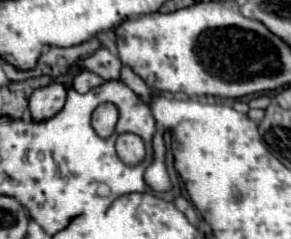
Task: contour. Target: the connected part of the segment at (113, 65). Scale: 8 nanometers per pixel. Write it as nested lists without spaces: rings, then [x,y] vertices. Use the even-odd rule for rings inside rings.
[[[99,47],[99,51],[95,51],[93,55],[81,59],[77,65],[79,65],[81,69],[87,69],[87,71],[97,73],[97,75],[103,77],[105,81],[109,81],[109,79],[119,79],[121,61],[119,61],[117,55],[109,53],[107,47]]]

